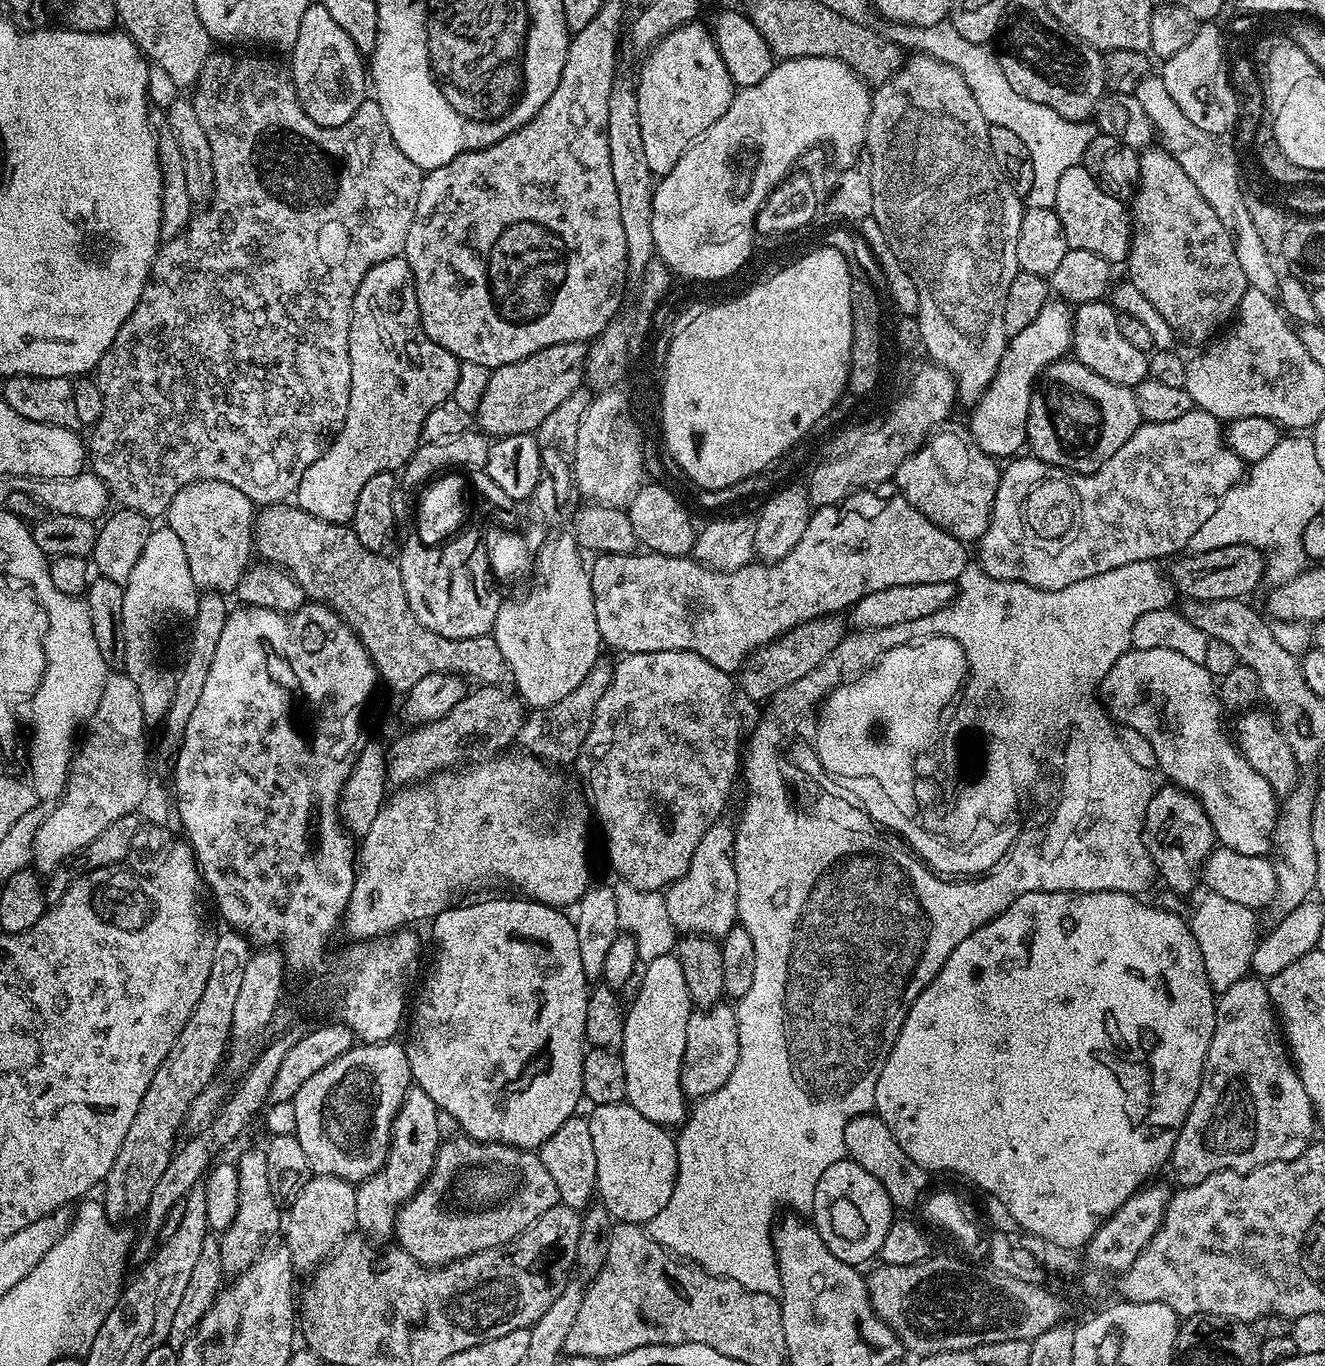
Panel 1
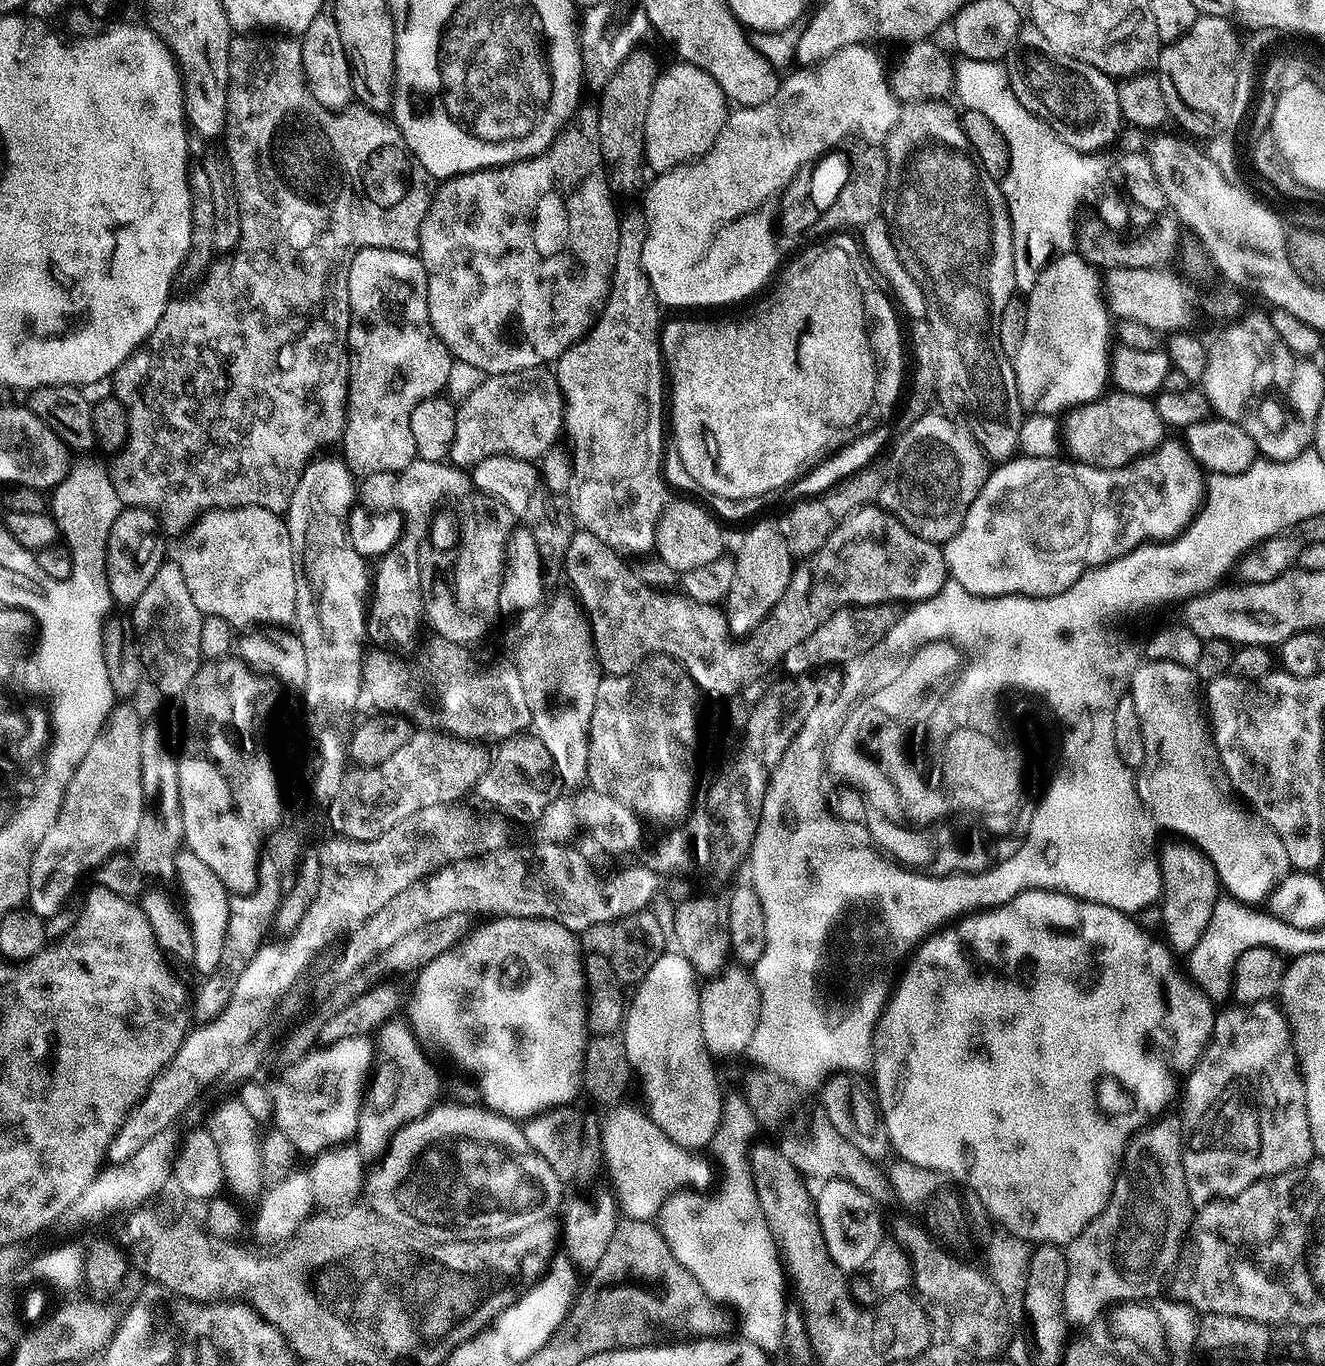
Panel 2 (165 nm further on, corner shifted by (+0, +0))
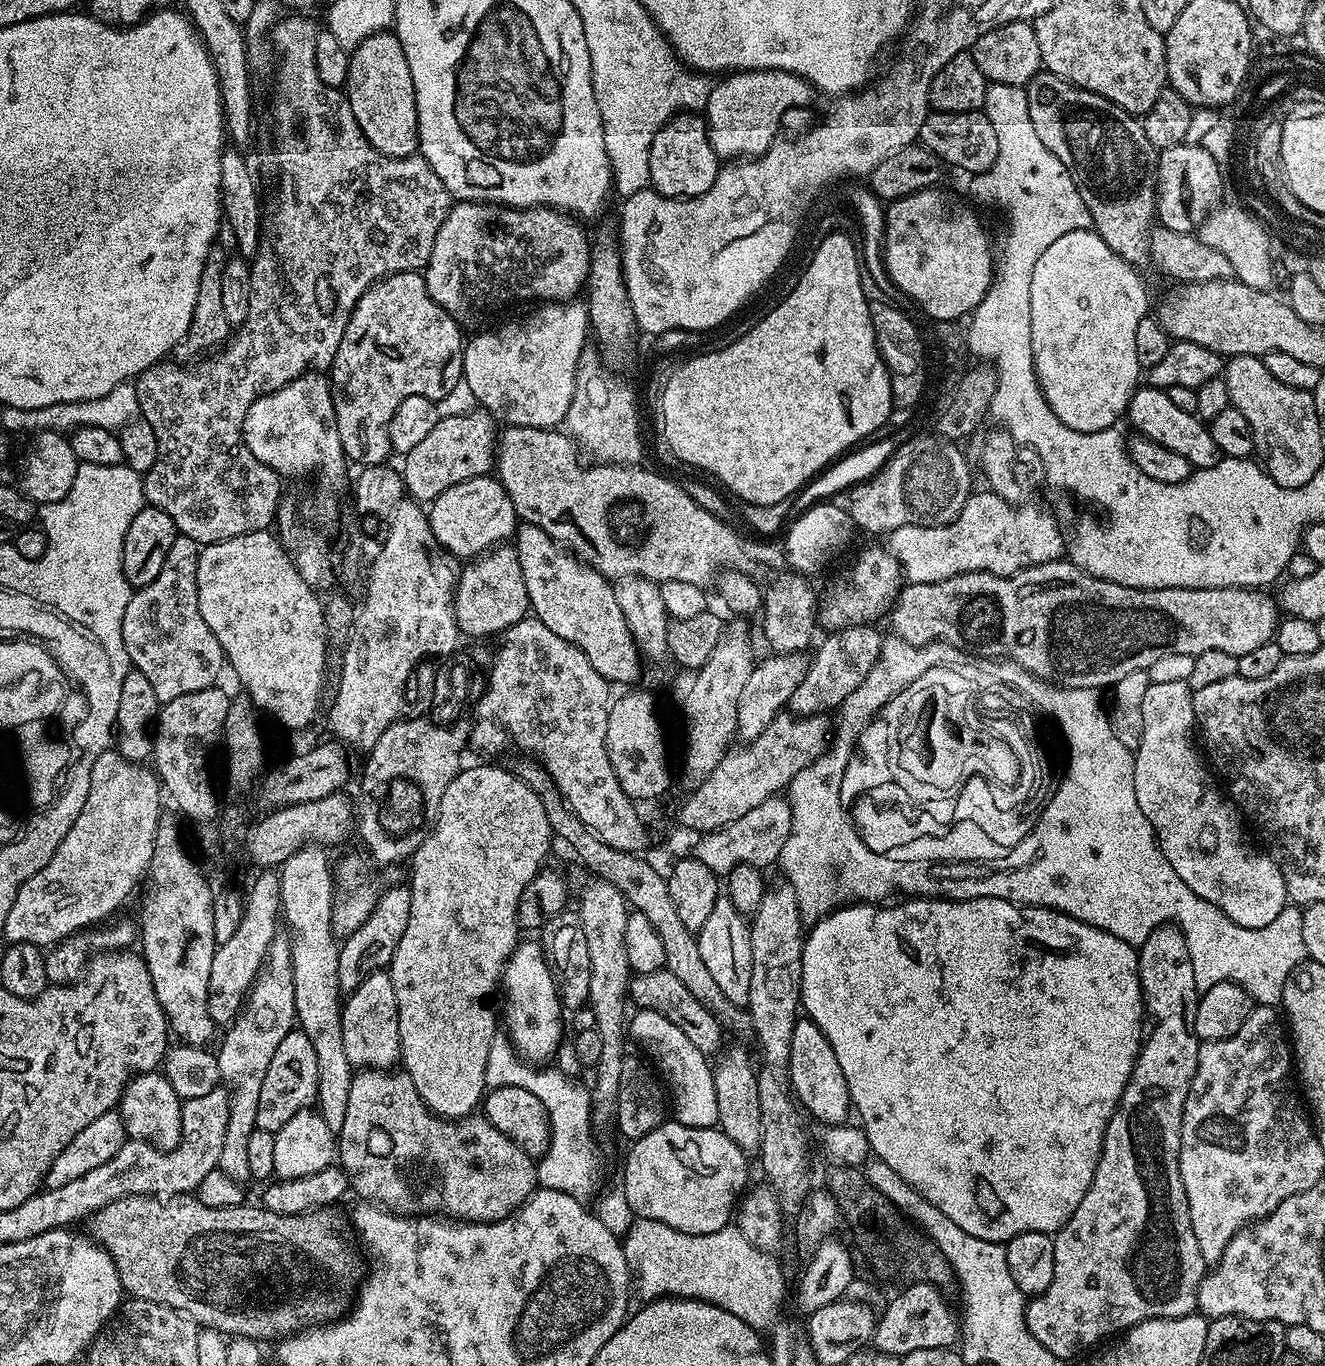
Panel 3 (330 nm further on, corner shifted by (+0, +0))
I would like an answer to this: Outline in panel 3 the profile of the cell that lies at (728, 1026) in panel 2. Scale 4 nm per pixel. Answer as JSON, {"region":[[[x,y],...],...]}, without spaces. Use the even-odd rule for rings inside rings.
{"region":[[[721,898],[714,902],[714,910],[710,918],[706,918],[706,926],[702,926],[696,936],[698,950],[701,951],[702,960],[707,970],[710,970],[711,977],[731,1002],[741,1006],[747,1005],[750,994],[751,933],[749,921],[736,909],[734,902]]]}

